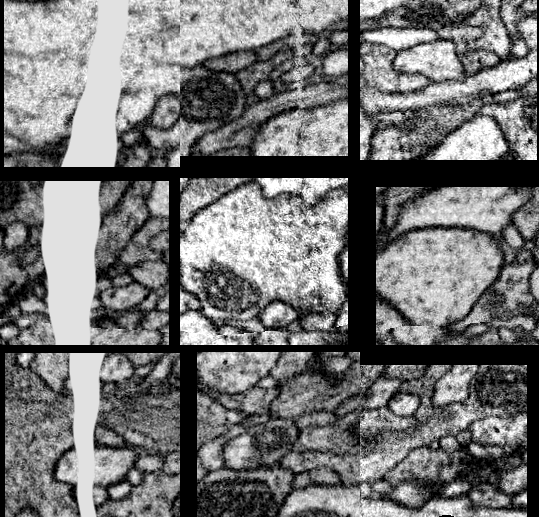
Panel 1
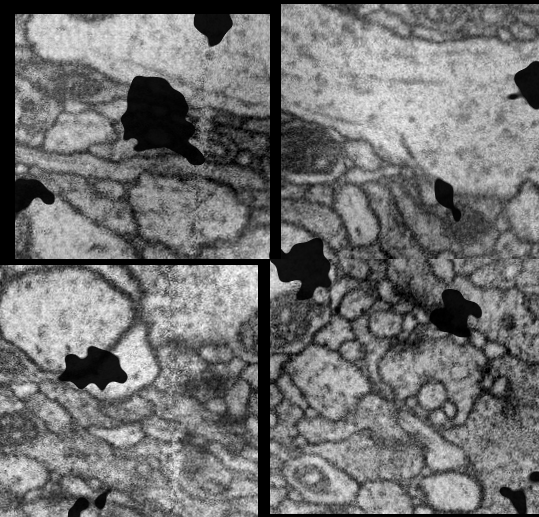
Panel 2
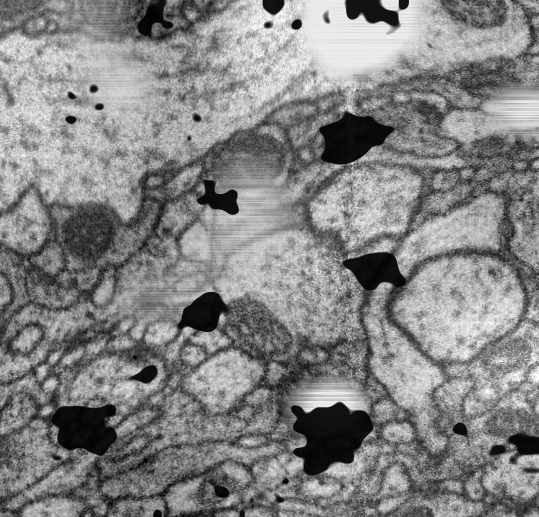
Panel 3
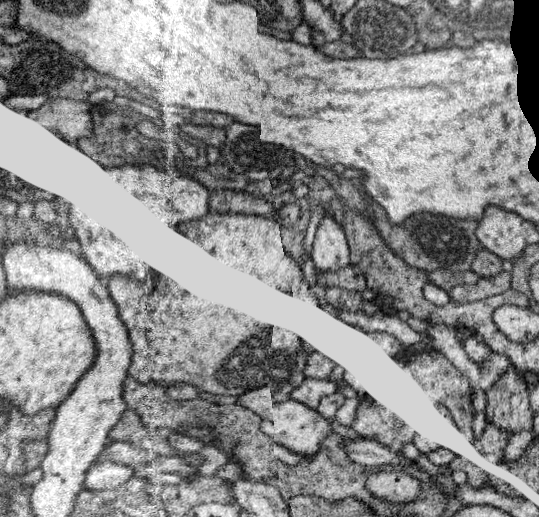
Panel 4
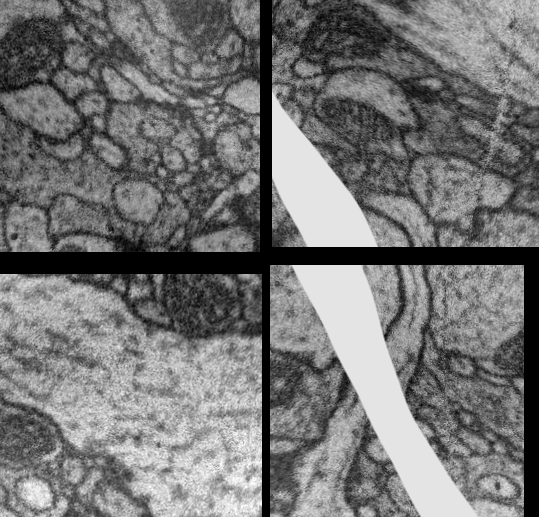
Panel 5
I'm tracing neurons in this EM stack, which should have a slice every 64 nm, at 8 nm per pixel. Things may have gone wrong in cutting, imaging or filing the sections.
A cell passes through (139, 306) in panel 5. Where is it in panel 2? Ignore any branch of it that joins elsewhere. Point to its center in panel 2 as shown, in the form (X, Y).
(390, 21)

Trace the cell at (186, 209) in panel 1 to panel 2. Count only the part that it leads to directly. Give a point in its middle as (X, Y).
(322, 222)

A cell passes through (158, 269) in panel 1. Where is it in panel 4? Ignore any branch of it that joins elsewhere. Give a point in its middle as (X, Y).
(318, 367)

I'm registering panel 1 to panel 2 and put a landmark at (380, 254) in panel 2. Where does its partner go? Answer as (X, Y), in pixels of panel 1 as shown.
(144, 230)

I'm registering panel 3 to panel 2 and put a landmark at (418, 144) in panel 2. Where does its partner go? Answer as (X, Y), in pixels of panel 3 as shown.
(137, 152)

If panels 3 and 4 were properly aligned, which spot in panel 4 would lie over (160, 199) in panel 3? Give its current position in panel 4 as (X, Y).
(354, 190)

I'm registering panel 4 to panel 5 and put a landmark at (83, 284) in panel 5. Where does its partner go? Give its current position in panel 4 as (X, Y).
(270, 36)

